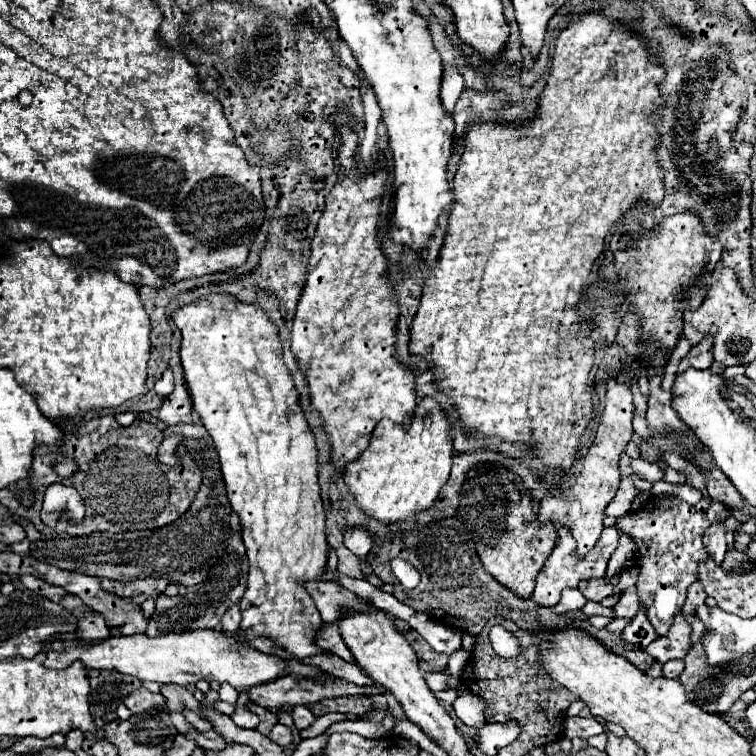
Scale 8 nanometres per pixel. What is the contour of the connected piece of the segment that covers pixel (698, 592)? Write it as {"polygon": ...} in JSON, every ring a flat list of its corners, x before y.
{"polygon":[[695,581,693,585,691,585,691,589,689,589,689,595,687,595,687,601,685,601,685,605,683,605,683,613,689,613,689,615,695,615,695,609,699,607,699,605,703,605,705,603,705,591,703,591,703,585,699,583,699,581]]}

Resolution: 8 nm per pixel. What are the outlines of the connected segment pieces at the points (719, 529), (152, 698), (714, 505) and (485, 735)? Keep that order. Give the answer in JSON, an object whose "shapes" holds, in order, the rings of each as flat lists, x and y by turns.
{"shapes":[[[723,521,713,523,707,531,707,555,721,565,727,553,727,545,725,545,725,531,723,531]],[[141,689,133,691,131,697,125,699,125,705,131,709,131,713,141,713,151,707,165,707,165,699,161,697,161,693,151,693,147,689]],[[712,501,705,514,708,521,712,523,716,520,722,519,725,516,728,516,728,509,722,503]],[[505,721,499,725,487,723,485,727,477,729,477,737,479,737,477,747,481,749,481,753,495,755,495,751,509,745,515,737,519,737,519,723,517,721]]]}

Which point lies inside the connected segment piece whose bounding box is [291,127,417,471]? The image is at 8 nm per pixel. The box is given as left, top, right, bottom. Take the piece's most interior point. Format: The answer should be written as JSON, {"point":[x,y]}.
{"point":[342,336]}

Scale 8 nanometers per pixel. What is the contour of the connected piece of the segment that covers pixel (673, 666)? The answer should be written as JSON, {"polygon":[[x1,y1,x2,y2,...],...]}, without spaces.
{"polygon":[[675,659,675,661,667,661,663,665,663,677,679,677,679,673,683,671,683,661,681,659]]}

